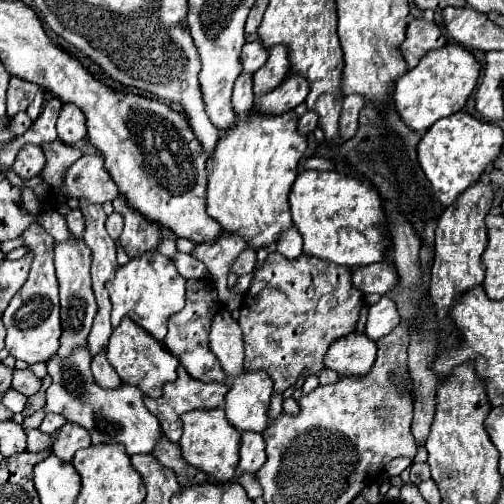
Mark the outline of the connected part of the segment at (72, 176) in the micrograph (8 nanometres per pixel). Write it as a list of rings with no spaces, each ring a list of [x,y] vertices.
[[[83,155],[65,173],[63,195],[75,199],[89,199],[93,203],[107,203],[119,195],[115,181],[103,167],[101,155]]]

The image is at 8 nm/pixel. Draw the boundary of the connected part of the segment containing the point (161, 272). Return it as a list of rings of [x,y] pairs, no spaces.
[[[145,253],[137,259],[129,259],[115,271],[115,277],[107,283],[107,291],[113,303],[111,325],[117,327],[123,317],[129,317],[157,341],[165,339],[169,317],[185,305],[185,279],[177,273],[173,261],[161,253]]]

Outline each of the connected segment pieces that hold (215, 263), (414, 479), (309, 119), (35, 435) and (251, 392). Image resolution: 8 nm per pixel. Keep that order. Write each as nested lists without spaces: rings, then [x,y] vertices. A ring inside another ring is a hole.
[[[223,233],[217,241],[213,241],[213,243],[201,243],[193,251],[193,255],[207,265],[211,277],[215,279],[215,287],[219,291],[219,297],[227,305],[229,311],[239,309],[241,301],[227,301],[229,295],[231,295],[231,291],[227,287],[227,275],[229,275],[231,265],[237,259],[237,255],[243,249],[247,249],[247,247],[249,245],[247,245],[247,241],[243,241],[243,237]]]
[[[413,463],[410,471],[410,480],[413,484],[419,485],[422,481],[431,478],[430,468],[427,463]]]
[[[307,111],[301,119],[299,119],[299,131],[303,135],[309,135],[315,127],[317,127],[317,121],[319,121],[319,115],[315,111]]]
[[[39,429],[27,431],[27,451],[31,451],[31,453],[47,451],[49,443],[51,443],[51,437],[45,435],[45,433],[41,433]]]
[[[245,371],[235,377],[225,397],[227,421],[239,431],[263,433],[269,425],[269,403],[273,381],[265,371]]]

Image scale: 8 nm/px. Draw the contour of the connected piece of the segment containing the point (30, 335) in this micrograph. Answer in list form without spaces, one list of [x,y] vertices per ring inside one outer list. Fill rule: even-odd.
[[[33,223],[21,235],[25,239],[25,247],[33,253],[33,265],[27,277],[27,283],[19,293],[11,299],[9,307],[3,313],[3,323],[7,329],[5,349],[15,357],[25,361],[27,365],[49,361],[59,349],[61,337],[61,317],[59,317],[59,293],[57,293],[57,277],[53,267],[53,237],[39,225]]]

